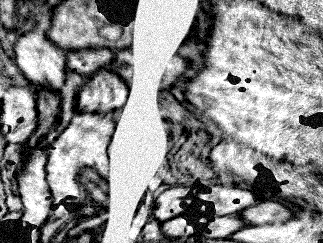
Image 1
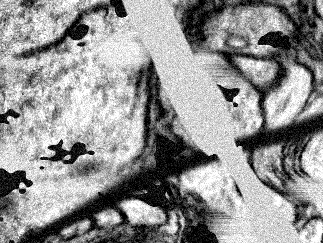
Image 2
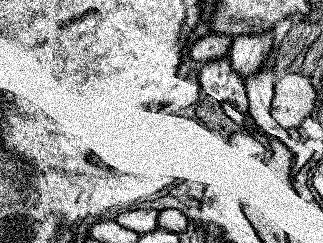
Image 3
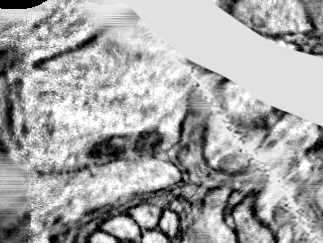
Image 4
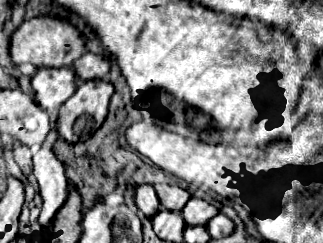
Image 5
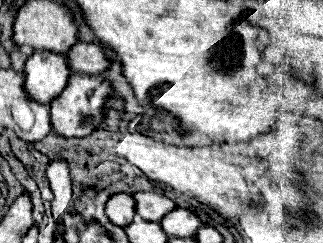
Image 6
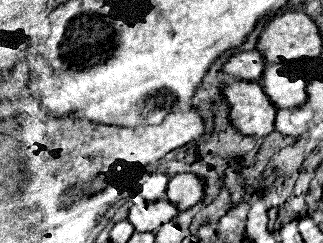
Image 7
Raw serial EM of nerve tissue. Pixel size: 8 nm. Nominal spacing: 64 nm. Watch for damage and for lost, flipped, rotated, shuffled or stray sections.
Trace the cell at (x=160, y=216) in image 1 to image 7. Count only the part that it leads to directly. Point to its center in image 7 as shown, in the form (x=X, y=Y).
(x=184, y=191)

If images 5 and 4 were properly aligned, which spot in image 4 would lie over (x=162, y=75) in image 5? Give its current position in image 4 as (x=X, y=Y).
(x=155, y=110)

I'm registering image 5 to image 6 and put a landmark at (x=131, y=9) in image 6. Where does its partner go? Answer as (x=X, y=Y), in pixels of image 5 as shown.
(x=123, y=20)

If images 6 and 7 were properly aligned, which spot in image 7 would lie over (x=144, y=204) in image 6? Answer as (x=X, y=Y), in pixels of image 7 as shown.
(x=155, y=187)

